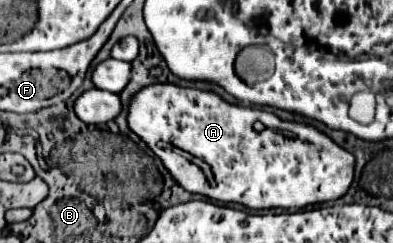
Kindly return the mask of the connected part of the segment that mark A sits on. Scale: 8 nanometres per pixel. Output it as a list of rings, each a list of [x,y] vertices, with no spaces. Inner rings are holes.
[[[173,83],[143,87],[129,101],[127,125],[143,143],[147,143],[147,147],[161,159],[173,181],[185,191],[199,193],[221,203],[239,203],[255,211],[275,208],[298,211],[310,205],[324,205],[327,201],[343,197],[355,175],[355,157],[315,127],[283,121],[263,109],[231,105],[217,93],[195,87],[179,87]],[[255,121],[267,125],[267,131],[253,131]],[[269,129],[291,131],[293,137],[283,137]],[[259,141],[263,141],[263,149],[257,147]],[[157,143],[165,143],[171,149],[159,149]],[[179,151],[203,159],[211,167],[217,185],[209,187],[205,177],[195,171],[197,167],[193,167],[193,163],[189,163]]]

